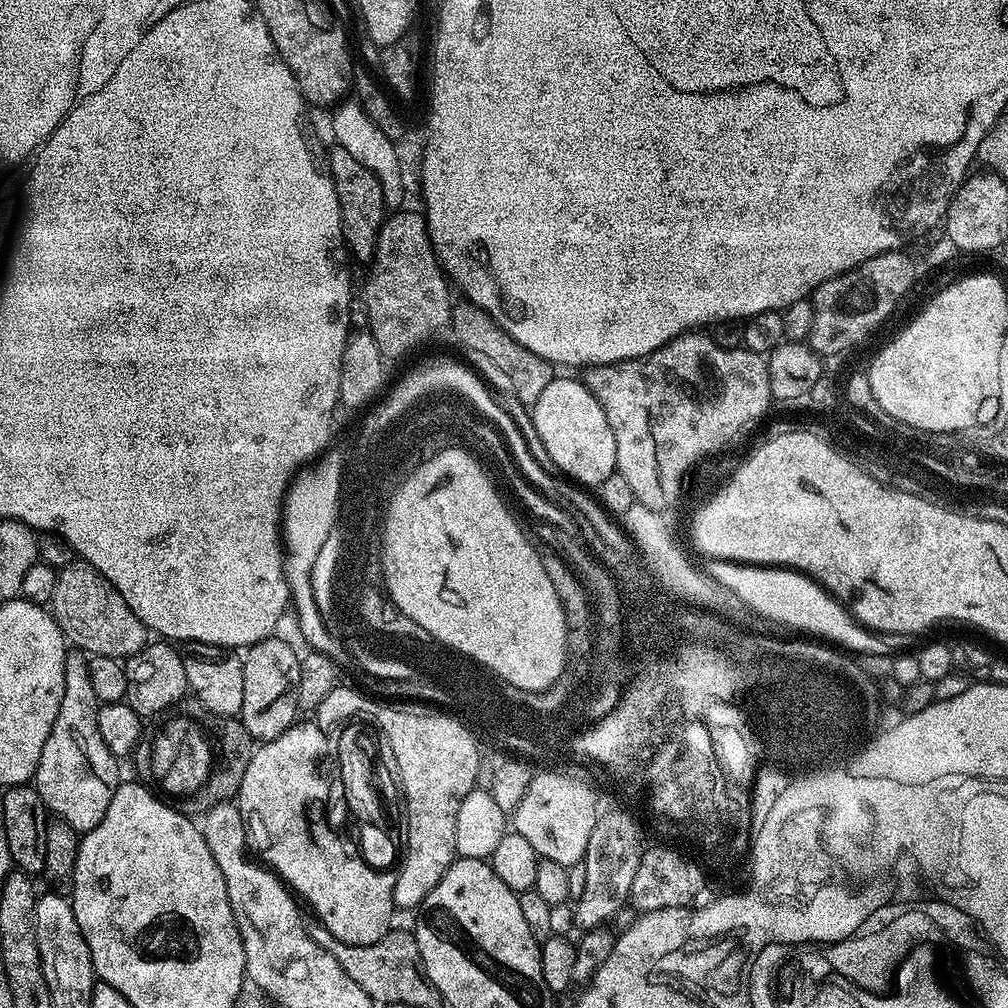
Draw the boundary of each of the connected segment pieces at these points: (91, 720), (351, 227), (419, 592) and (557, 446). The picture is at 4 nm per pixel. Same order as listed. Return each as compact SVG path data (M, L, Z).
M72 646L64 653L64 693L58 706L58 718L54 718L54 726L50 726L50 738L46 738L46 746L42 746L42 758L38 758L38 766L34 777L34 787L41 796L44 807L55 819L66 822L78 834L94 830L98 822L102 822L102 814L110 807L110 798L114 798L117 788L122 783L118 758L110 754L106 742L102 742L102 730L98 730L98 714L101 702L94 694L94 686L90 682L90 666L88 656L81 649Z
M333 143L331 147L332 149L328 152L326 171L332 177L336 187L336 200L340 203L344 247L355 259L357 257L364 262L371 261L375 255L376 236L386 218L381 186L374 174L371 174L366 166L357 162L347 150L342 150L340 144Z
M460 456L431 457L426 461L426 467L419 468L416 476L412 476L412 480L404 484L404 492L400 492L400 496L396 496L396 504L392 504L392 520L388 520L388 548L385 551L386 572L382 581L389 601L401 617L413 620L422 631L429 632L438 643L461 652L469 661L473 661L475 656L481 656L486 666L494 670L495 675L509 676L510 683L522 686L525 690L536 691L539 690L540 684L548 686L556 676L556 668L560 668L560 655L566 634L566 617L560 598L542 566L537 546L527 544L526 541L527 539L516 533L508 516L504 516L500 504L494 502L494 497L486 490L486 481L480 477L475 465L464 462Z
M557 375L550 382L550 386L542 390L538 402L531 405L530 411L544 447L543 455L549 456L570 479L577 480L580 484L599 486L602 482L606 482L606 478L610 478L612 472L616 471L614 430L610 430L610 422L606 422L606 414L602 414L602 406L598 406L598 398L590 394L583 379L571 380L568 376Z

